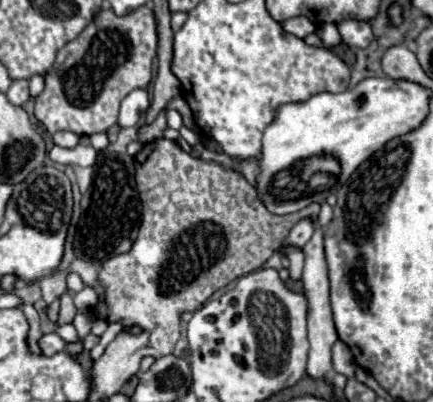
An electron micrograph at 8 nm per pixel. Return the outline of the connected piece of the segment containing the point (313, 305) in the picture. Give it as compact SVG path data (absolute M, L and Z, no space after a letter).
M317 228L313 238L303 246L305 252L305 268L303 268L303 290L309 300L307 308L307 330L309 330L309 362L307 362L307 374L311 378L327 378L327 374L333 370L331 364L331 346L337 340L337 330L331 316L331 304L329 304L329 278L327 278L327 262L323 254L323 230Z

